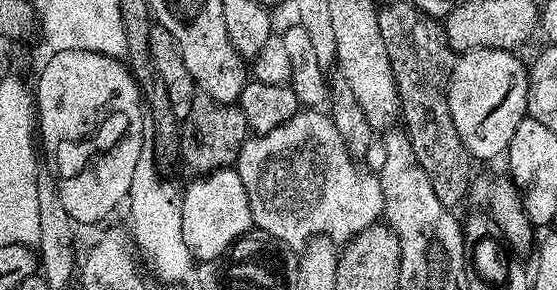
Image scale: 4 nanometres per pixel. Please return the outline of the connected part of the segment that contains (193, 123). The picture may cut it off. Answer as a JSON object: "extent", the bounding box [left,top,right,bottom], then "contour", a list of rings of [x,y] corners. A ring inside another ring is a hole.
{"extent":[179,93,249,172],"contour":[[[196,93],[189,116],[181,120],[179,152],[195,172],[210,172],[230,167],[238,156],[243,142],[249,137],[245,112],[238,104],[218,102],[207,94]]]}

